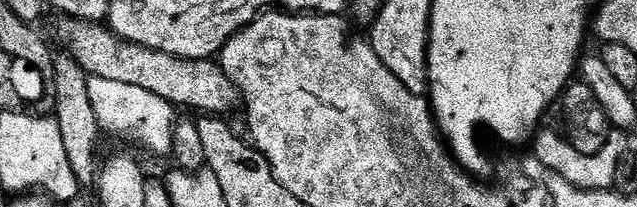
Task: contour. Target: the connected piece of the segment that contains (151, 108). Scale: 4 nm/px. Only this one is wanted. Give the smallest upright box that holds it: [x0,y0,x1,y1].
[88,77,175,157]

